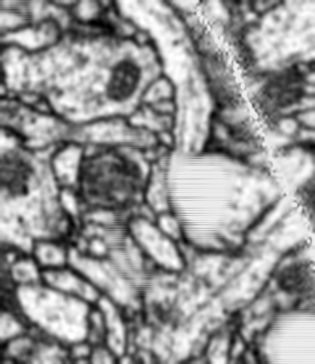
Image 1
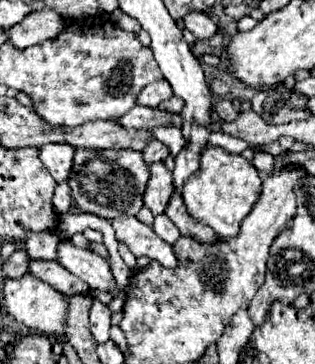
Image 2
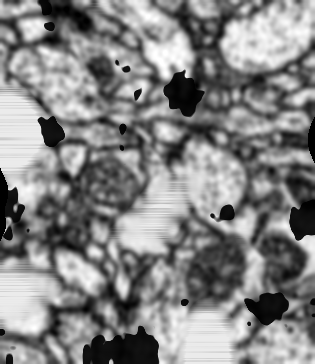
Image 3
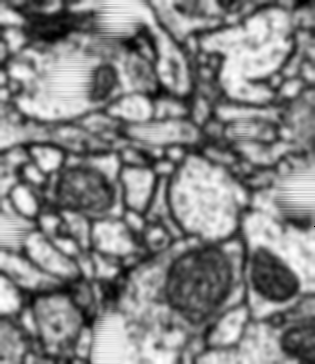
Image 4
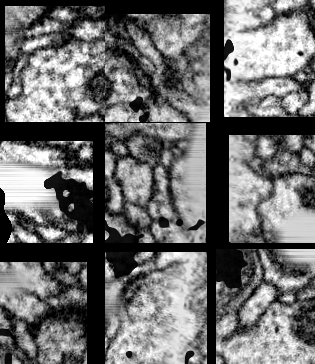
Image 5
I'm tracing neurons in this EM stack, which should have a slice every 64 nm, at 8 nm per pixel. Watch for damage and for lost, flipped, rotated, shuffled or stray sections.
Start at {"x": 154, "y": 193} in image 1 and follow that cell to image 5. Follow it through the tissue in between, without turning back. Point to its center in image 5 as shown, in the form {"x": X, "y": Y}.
{"x": 135, "y": 177}

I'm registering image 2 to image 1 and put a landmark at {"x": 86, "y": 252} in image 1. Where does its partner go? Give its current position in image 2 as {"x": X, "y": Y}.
{"x": 81, "y": 250}

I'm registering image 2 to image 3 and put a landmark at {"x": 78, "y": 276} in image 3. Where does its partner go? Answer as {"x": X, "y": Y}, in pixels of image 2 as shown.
{"x": 73, "y": 263}

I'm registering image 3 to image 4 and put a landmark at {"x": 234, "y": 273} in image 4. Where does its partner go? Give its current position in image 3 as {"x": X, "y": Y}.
{"x": 253, "y": 265}

